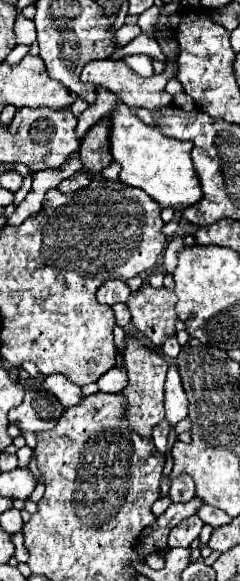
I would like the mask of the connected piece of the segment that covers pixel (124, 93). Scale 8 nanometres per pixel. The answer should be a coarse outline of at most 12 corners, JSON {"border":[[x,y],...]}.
{"border":[[91,60],[81,82],[113,92],[129,108],[171,104],[165,84],[177,62],[143,78],[123,60]]}

